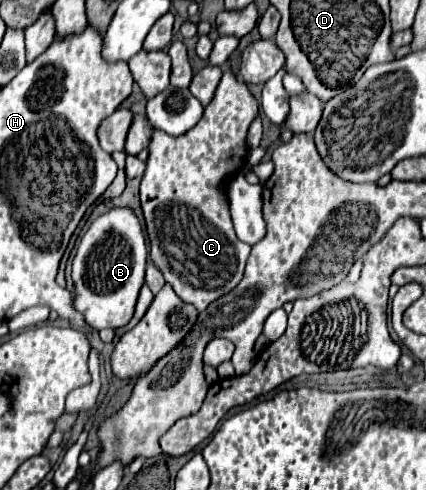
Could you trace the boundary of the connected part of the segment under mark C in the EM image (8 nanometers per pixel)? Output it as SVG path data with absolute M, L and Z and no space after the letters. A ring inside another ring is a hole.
M226 65L224 75L216 87L214 99L204 109L202 119L190 131L186 131L186 135L174 139L164 131L152 129L152 141L148 147L150 157L146 161L146 171L140 183L140 201L142 201L142 211L150 237L150 257L156 263L156 267L162 271L166 283L174 287L176 295L182 301L192 303L198 311L204 311L212 301L232 291L244 275L250 247L236 237L228 211L228 199L218 191L218 185L228 177L234 177L238 169L246 163L248 147L244 141L246 141L248 127L256 117L258 117L256 97L248 91L246 83L242 83L234 75L232 67Z

